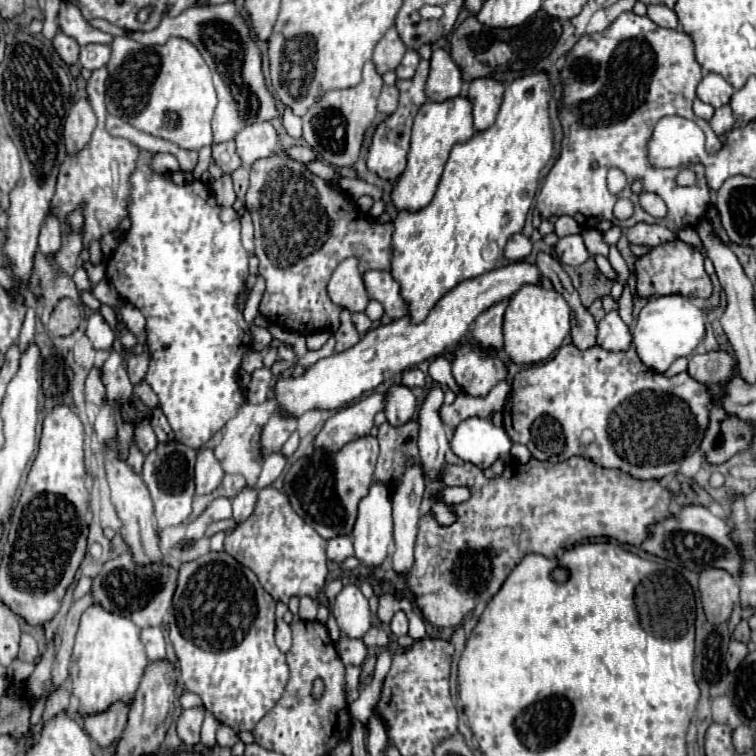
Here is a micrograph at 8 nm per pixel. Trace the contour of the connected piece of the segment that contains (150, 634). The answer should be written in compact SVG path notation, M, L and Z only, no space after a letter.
M158 626L144 628L142 630L142 642L146 646L146 654L150 660L160 660L166 656L166 644L164 644L164 634Z

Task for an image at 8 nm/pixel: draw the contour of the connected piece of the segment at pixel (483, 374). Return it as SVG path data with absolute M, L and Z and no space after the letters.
M464 338L464 342L460 342L454 348L452 376L456 378L456 382L464 394L470 394L474 398L484 398L498 382L506 380L508 368L506 368L506 362L498 356L496 348L482 348L472 338Z

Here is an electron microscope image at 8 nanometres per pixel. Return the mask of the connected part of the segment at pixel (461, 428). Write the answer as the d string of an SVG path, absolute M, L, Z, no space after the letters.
M468 418L456 426L450 446L458 458L486 470L496 458L510 454L512 440L504 428L496 428L492 420Z

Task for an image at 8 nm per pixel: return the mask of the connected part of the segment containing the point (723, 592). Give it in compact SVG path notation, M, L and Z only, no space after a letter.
M708 568L700 572L700 594L708 622L728 622L734 602L738 600L738 582L726 570Z

